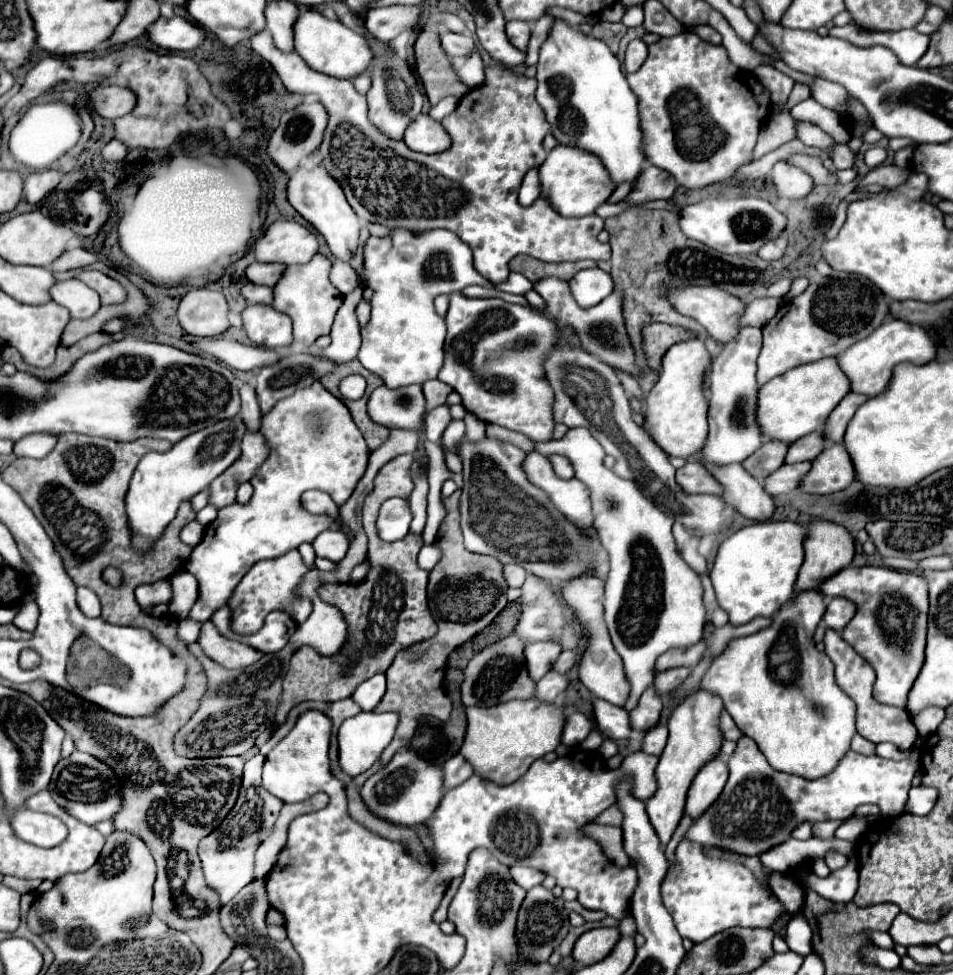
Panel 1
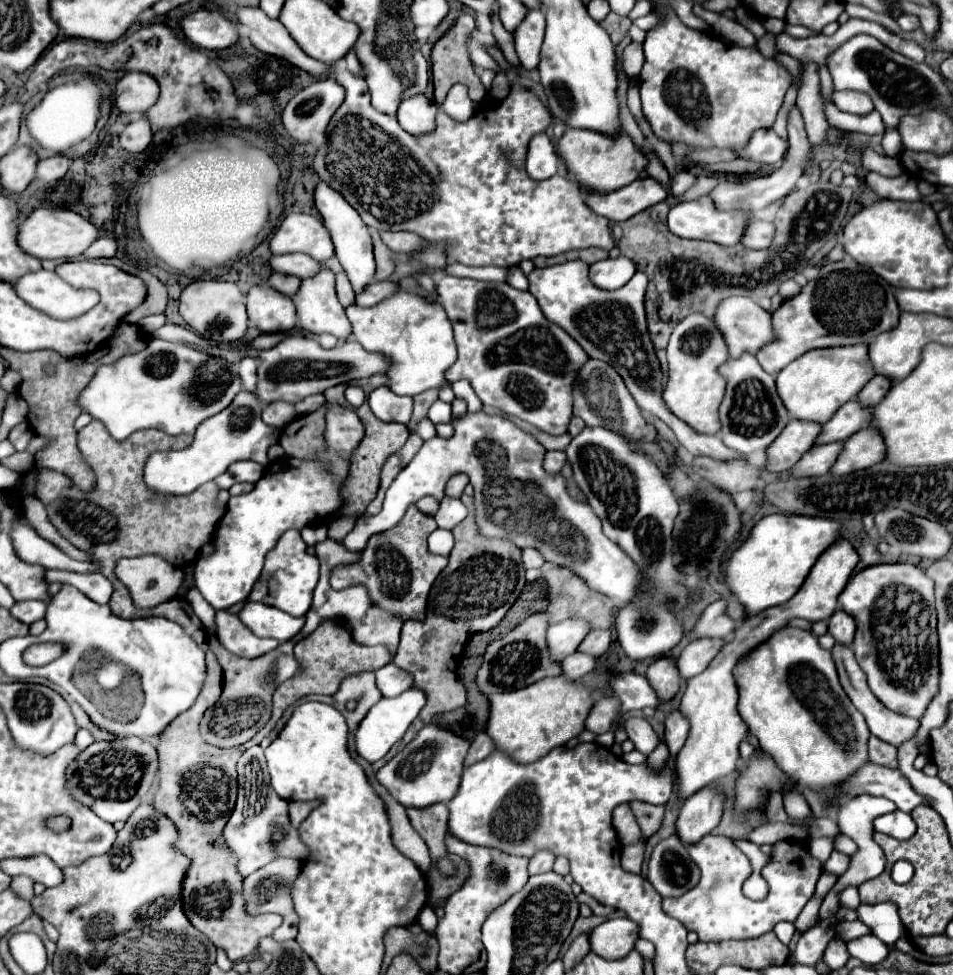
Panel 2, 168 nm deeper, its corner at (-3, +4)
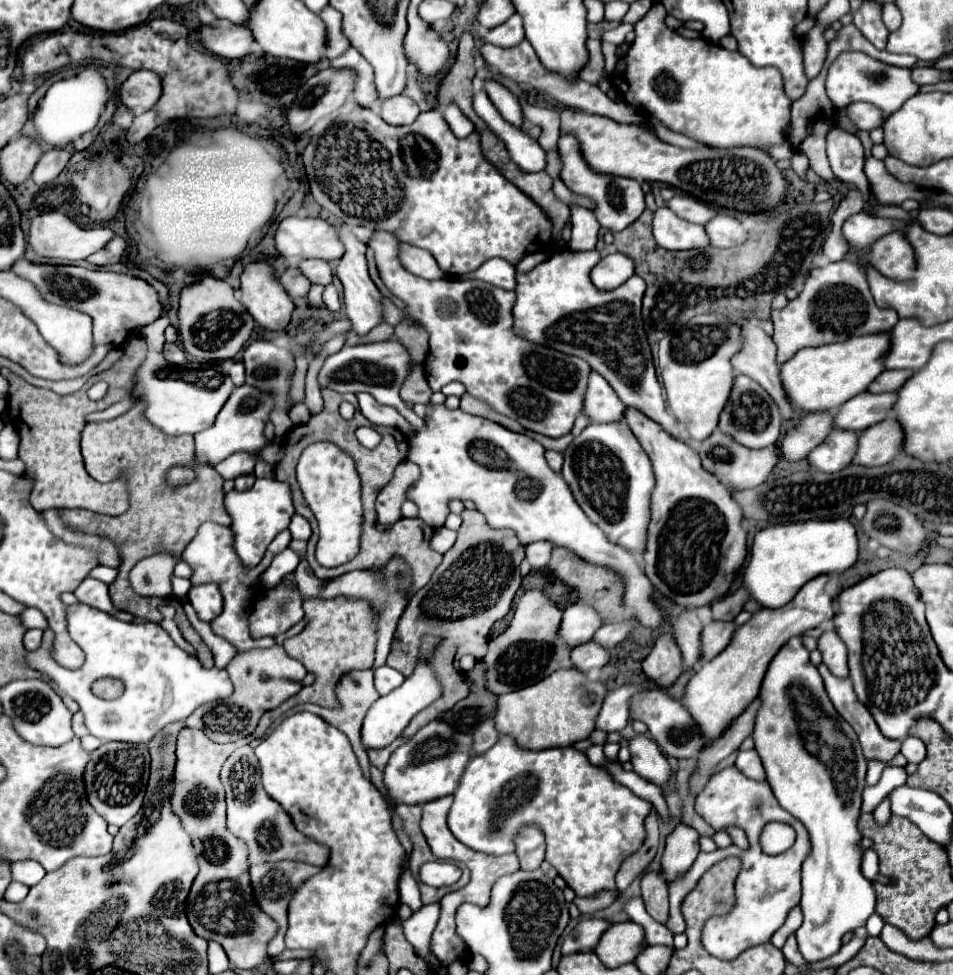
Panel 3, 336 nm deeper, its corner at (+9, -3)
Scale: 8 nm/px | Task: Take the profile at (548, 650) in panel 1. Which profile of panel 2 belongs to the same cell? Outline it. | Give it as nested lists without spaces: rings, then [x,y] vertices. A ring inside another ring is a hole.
[[[569,617],[557,625],[551,625],[547,631],[547,643],[551,645],[551,657],[555,657],[557,661],[563,661],[563,657],[575,653],[589,631],[591,631],[589,623],[581,617]]]

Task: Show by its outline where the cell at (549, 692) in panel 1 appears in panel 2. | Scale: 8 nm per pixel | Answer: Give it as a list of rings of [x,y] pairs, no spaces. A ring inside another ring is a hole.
[[[575,651],[575,653],[571,653],[569,657],[563,659],[563,675],[571,677],[571,679],[581,679],[589,671],[593,671],[595,665],[597,665],[597,657],[595,655]]]

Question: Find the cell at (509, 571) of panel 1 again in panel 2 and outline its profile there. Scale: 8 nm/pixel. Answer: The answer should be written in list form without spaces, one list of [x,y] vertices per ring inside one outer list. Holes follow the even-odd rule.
[[[525,549],[523,551],[523,563],[527,569],[531,569],[531,567],[541,567],[545,563],[545,559],[541,553],[537,553],[537,549]]]

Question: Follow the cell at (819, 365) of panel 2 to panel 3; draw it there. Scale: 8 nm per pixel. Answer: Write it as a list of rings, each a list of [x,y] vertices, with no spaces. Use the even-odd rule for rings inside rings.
[[[889,334],[857,336],[843,344],[803,348],[781,366],[781,384],[787,392],[787,400],[803,412],[831,412],[867,390],[867,386],[885,370],[883,358],[887,352]]]

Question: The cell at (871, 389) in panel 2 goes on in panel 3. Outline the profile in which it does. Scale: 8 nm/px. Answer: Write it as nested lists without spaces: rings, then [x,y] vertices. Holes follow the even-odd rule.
[[[885,370],[881,372],[871,384],[869,384],[869,392],[871,394],[883,394],[883,392],[895,392],[903,386],[903,382],[911,376],[911,370]]]

